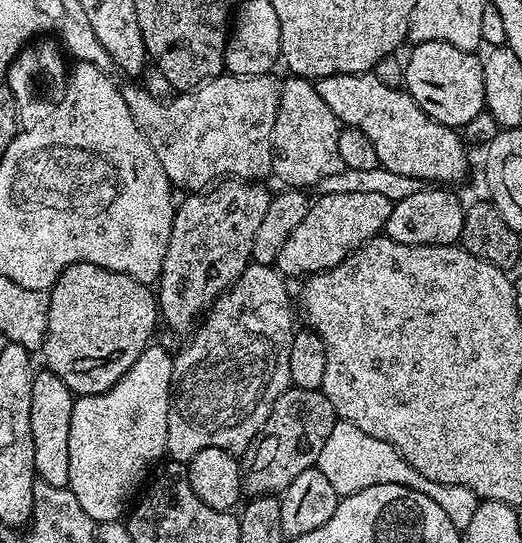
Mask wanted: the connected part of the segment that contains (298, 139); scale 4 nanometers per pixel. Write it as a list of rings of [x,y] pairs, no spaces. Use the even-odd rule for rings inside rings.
[[[286,76],[281,81],[281,94],[279,95],[279,109],[275,115],[275,131],[273,132],[273,172],[274,178],[278,177],[281,181],[286,181],[284,184],[289,187],[306,187],[305,185],[320,186],[323,179],[327,179],[327,175],[335,175],[343,167],[339,159],[339,135],[343,128],[336,115],[331,111],[331,107],[327,107],[327,103],[323,103],[323,95],[319,95],[316,84],[308,77]]]

